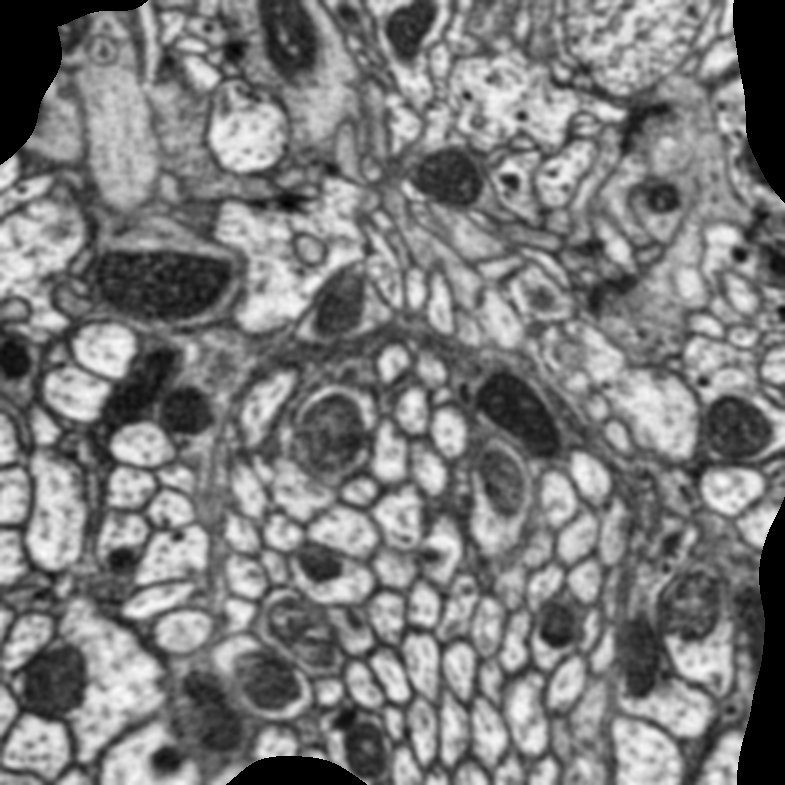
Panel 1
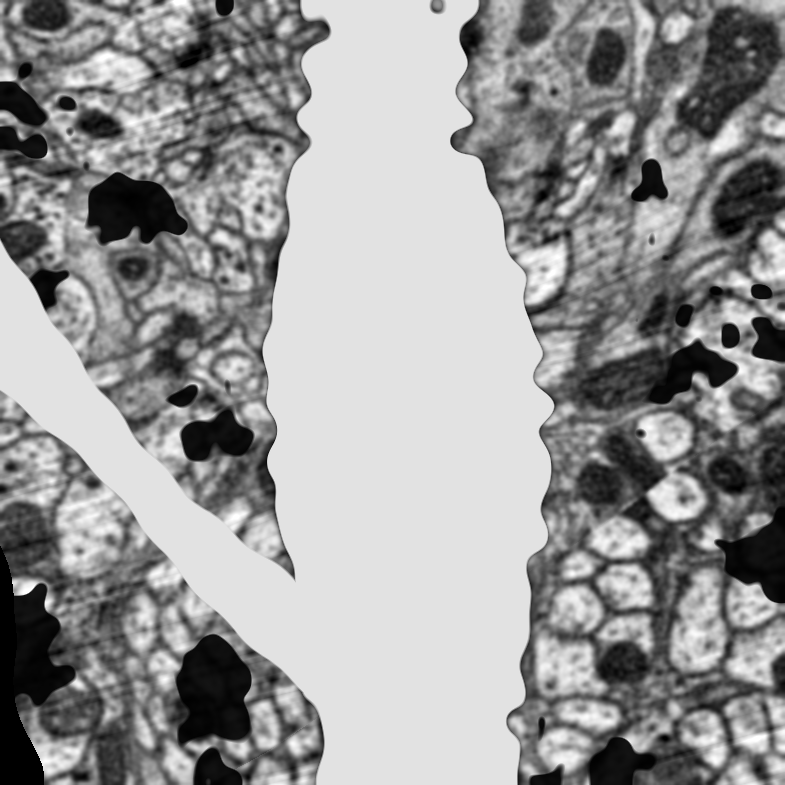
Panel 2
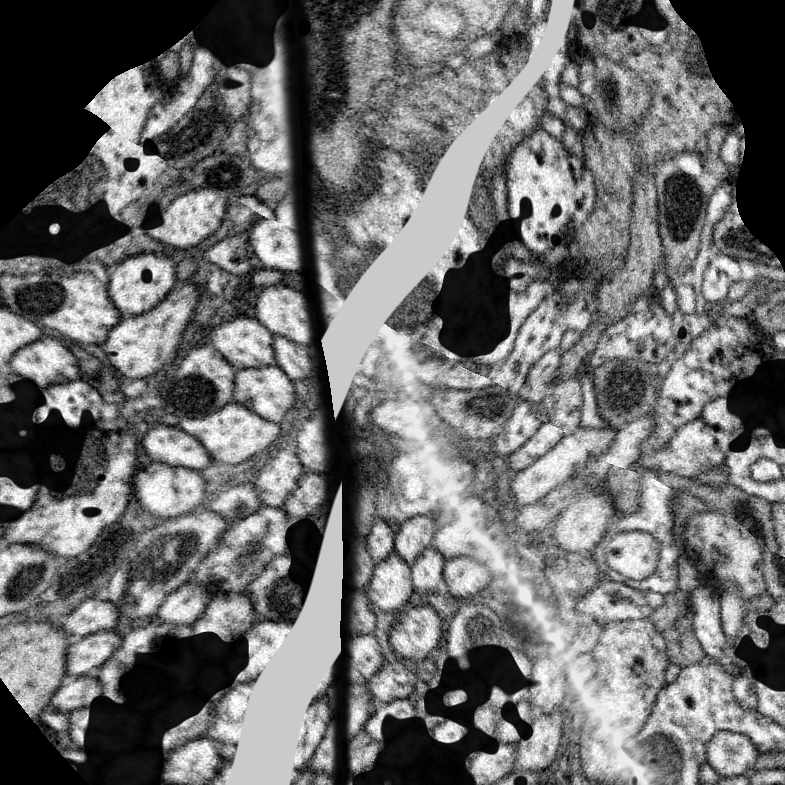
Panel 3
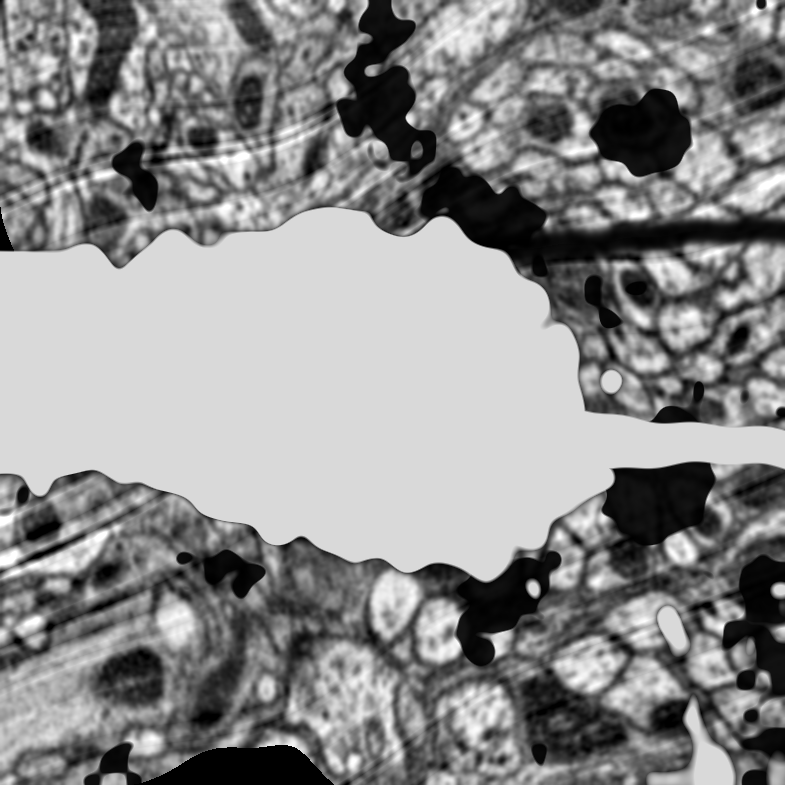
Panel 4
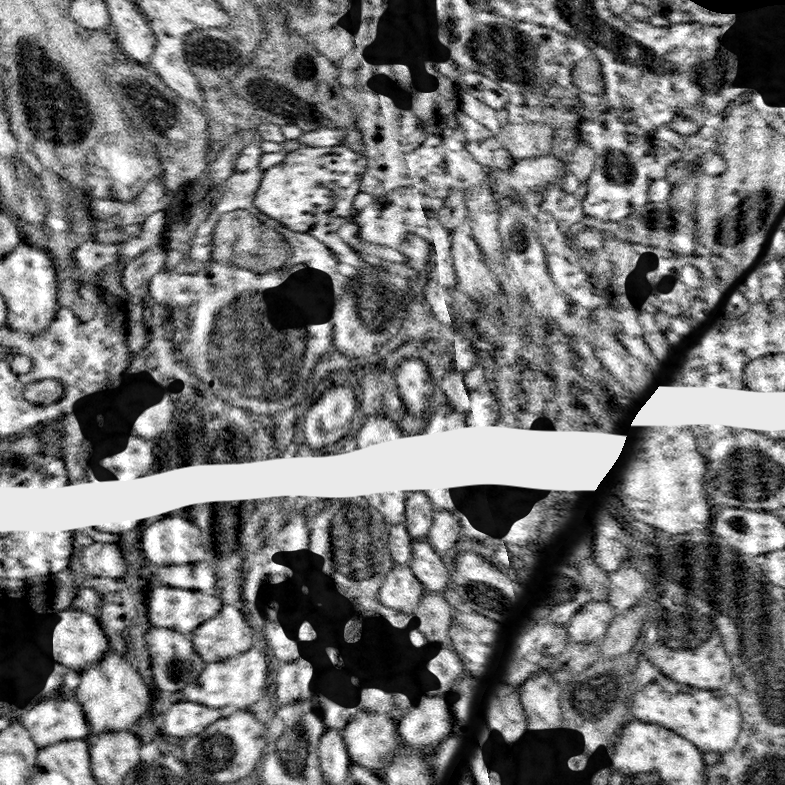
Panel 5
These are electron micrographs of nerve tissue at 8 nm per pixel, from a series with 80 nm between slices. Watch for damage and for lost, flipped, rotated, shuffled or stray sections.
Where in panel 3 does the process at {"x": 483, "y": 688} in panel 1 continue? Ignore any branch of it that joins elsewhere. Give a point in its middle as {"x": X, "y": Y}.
{"x": 362, "y": 754}

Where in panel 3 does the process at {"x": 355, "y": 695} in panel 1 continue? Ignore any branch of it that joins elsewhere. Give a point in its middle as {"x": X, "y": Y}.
{"x": 229, "y": 617}

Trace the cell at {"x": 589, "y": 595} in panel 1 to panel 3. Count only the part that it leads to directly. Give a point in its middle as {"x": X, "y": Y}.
{"x": 493, "y": 764}

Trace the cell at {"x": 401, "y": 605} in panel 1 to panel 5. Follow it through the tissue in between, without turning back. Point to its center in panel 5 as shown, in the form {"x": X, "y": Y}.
{"x": 443, "y": 666}

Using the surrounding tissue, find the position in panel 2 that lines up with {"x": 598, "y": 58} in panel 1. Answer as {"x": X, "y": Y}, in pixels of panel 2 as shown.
{"x": 160, "y": 145}

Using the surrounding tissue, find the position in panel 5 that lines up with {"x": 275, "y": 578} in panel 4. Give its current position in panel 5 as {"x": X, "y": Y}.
{"x": 165, "y": 284}

